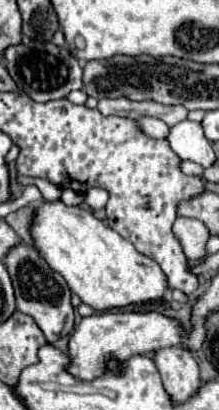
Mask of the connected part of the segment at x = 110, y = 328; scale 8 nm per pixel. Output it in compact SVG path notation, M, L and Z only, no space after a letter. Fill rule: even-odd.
M101 312L83 318L69 336L67 372L79 380L95 380L107 372L107 362L127 362L135 354L153 354L159 348L179 346L181 328L159 312Z

